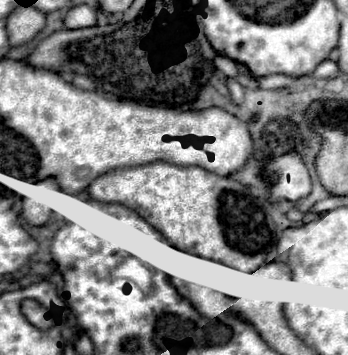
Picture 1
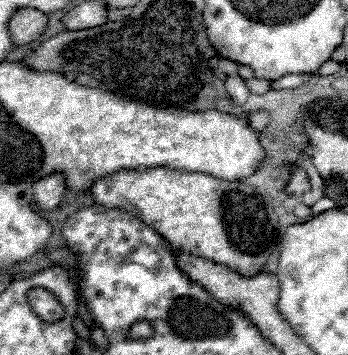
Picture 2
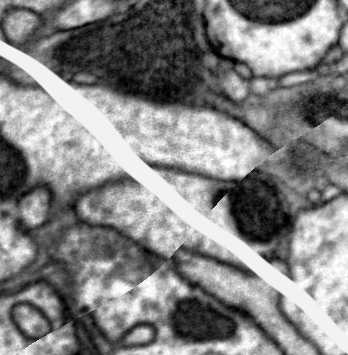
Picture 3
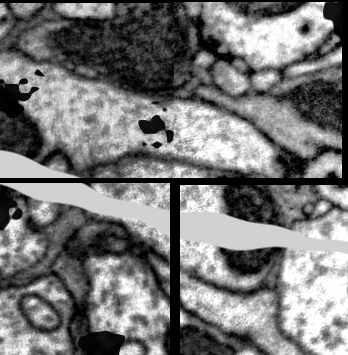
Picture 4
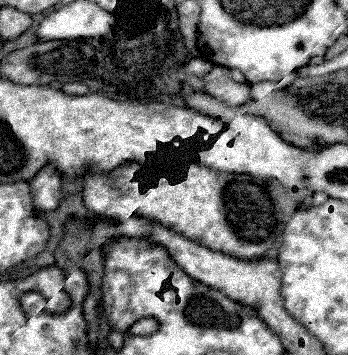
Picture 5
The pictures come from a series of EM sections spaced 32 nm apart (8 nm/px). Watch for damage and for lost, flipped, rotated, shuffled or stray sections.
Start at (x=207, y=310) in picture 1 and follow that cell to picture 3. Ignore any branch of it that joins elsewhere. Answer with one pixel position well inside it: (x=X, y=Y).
(x=257, y=294)

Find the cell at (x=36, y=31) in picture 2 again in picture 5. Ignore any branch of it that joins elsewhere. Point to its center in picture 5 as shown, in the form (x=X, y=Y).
(x=11, y=23)

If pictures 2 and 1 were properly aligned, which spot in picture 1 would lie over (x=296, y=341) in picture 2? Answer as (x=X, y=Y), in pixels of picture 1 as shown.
(x=299, y=346)

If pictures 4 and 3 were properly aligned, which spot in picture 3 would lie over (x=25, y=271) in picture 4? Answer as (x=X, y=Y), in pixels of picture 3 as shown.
(x=16, y=276)

